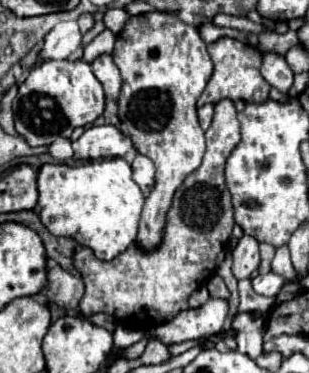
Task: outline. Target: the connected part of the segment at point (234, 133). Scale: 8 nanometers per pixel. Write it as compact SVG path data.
M229 99L215 105L215 117L205 131L205 139L207 151L203 163L175 191L159 247L145 251L133 243L125 253L111 261L97 259L89 247L81 247L75 253L73 265L85 283L85 295L79 303L79 313L83 317L109 313L127 327L149 331L151 327L171 321L179 311L189 309L189 295L217 269L217 255L227 247L227 239L235 225L231 193L225 185L223 171L227 157L239 143L241 135L237 111Z

